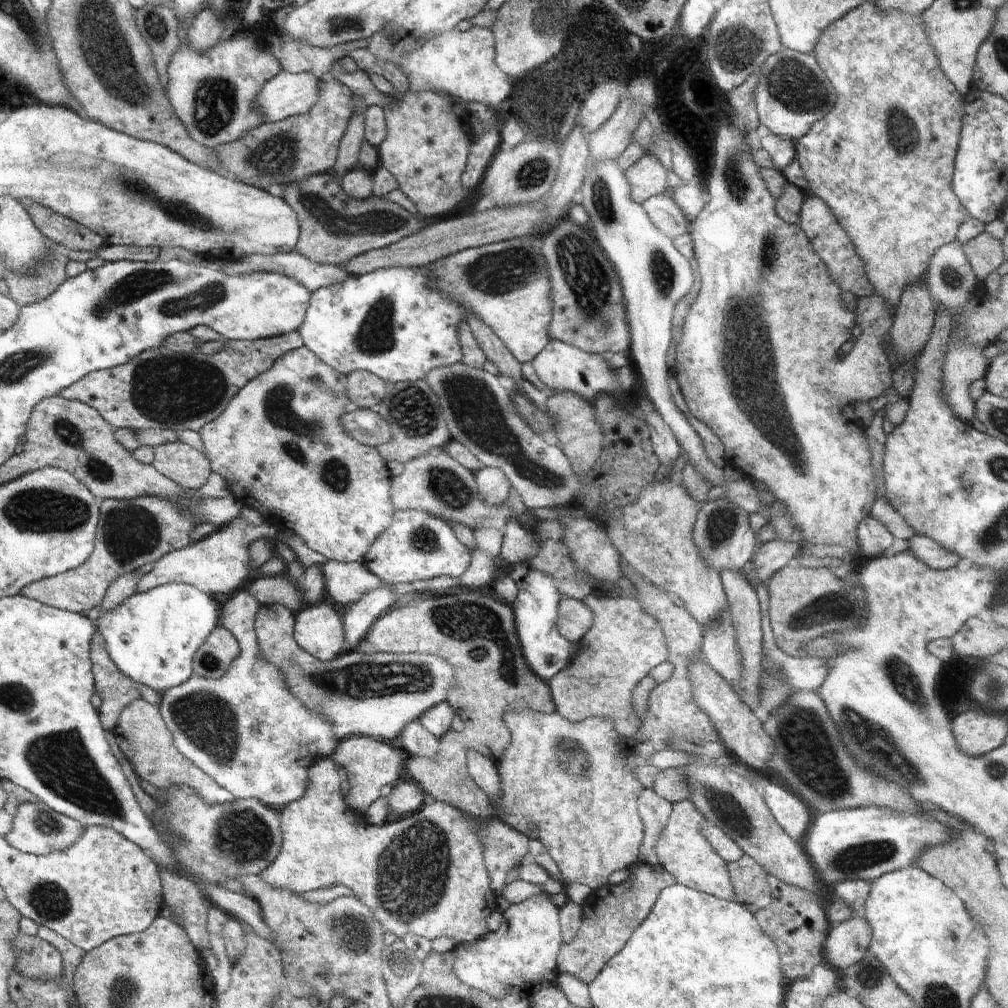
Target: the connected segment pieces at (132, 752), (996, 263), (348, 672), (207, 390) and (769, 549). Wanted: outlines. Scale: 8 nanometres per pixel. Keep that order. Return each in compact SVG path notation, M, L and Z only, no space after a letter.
M143 699L134 700L120 712L118 722L116 722L111 732L114 734L116 744L120 747L122 754L130 762L134 774L138 778L142 778L144 782L154 786L156 790L166 792L166 790L170 790L170 786L186 784L208 806L226 804L226 802L234 802L236 800L234 794L230 794L228 790L222 788L211 776L200 770L198 766L194 766L193 762L190 762L188 758L184 758L178 752L176 746L174 746L172 733L168 730L157 706Z
M986 232L962 244L962 250L980 282L1005 262L1002 242Z
M282 604L258 608L254 630L260 654L266 662L282 670L286 688L294 698L332 722L334 738L338 741L366 736L394 744L406 724L418 720L426 710L447 702L448 693L456 686L454 670L444 660L426 654L350 652L331 661L321 661L295 641L295 615Z
M290 332L253 341L228 339L216 354L180 354L161 346L145 350L126 364L90 372L60 390L58 396L91 406L118 429L199 432L226 410L230 400L247 382L270 370L283 354L298 350L303 344L299 332Z
M774 540L763 543L757 547L752 555L752 562L747 565L746 580L756 586L758 582L766 582L772 578L778 570L789 566L790 560L800 553L803 542L786 542L786 540Z

